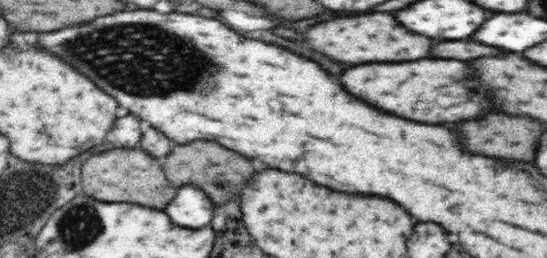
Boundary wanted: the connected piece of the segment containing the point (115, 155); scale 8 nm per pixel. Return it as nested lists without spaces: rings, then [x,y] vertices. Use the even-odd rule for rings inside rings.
[[[111,149],[111,151],[89,157],[83,163],[81,179],[83,179],[85,193],[101,201],[141,203],[139,199],[145,197],[143,205],[151,205],[153,209],[165,209],[169,201],[175,197],[175,187],[171,187],[169,181],[165,179],[159,159],[151,157],[147,151],[137,151],[137,149]],[[111,177],[117,177],[117,181],[111,181]]]

